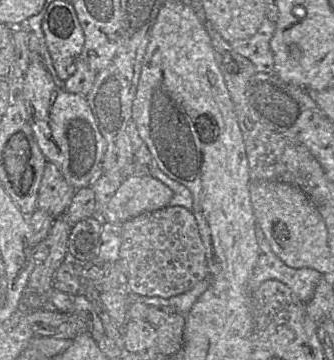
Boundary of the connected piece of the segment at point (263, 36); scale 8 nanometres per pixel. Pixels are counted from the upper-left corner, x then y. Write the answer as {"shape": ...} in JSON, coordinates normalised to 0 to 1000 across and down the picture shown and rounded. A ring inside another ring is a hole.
{"shape":[[[793,53],[754,103],[692,117],[695,133],[713,150],[746,164],[760,178],[769,203],[817,197],[820,164],[808,136],[808,114],[823,78],[820,61]]]}

